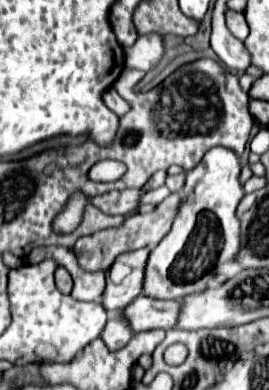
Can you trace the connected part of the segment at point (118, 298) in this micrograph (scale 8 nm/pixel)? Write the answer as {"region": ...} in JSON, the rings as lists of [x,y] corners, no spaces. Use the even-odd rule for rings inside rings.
{"region":[[[148,249],[142,251],[134,251],[130,257],[130,265],[132,265],[132,273],[120,283],[112,283],[108,279],[106,283],[106,291],[102,295],[102,305],[106,307],[106,311],[114,313],[114,311],[124,311],[136,297],[144,295],[142,293],[142,285],[144,285],[144,265],[148,259]]]}

